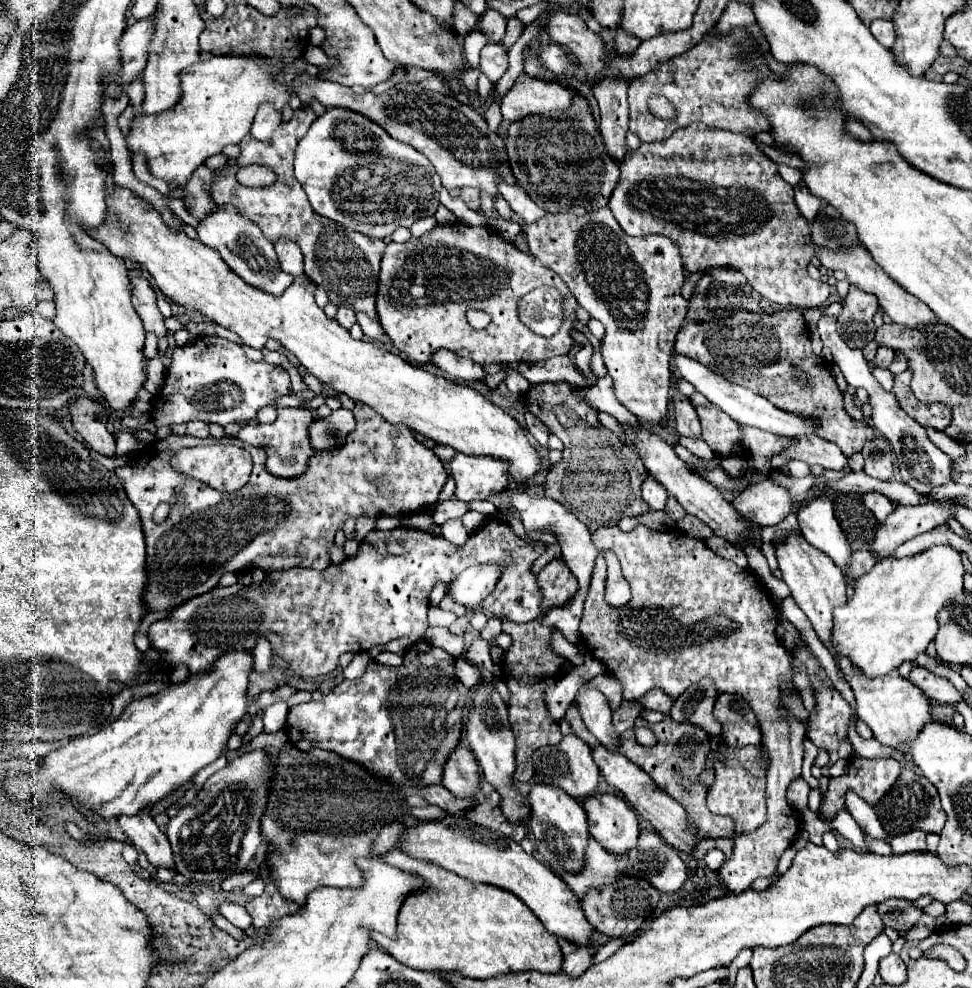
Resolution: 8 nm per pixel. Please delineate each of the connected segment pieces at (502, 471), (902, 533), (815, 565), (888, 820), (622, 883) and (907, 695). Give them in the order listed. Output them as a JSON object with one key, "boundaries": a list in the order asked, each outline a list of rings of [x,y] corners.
{"boundaries":[[[[454,454],[450,474],[456,482],[454,494],[462,502],[488,500],[492,494],[502,494],[510,486],[508,464],[504,460]]],[[[930,502],[924,506],[896,506],[896,512],[892,512],[880,526],[878,532],[874,536],[874,546],[870,546],[870,552],[874,552],[878,556],[878,560],[884,560],[888,556],[894,554],[894,550],[904,544],[906,540],[922,534],[922,532],[930,532],[932,528],[946,524],[946,520],[954,518],[954,502]]],[[[790,532],[784,542],[774,542],[776,558],[782,570],[782,580],[788,584],[794,602],[804,610],[808,620],[812,622],[818,638],[826,642],[830,648],[830,634],[832,634],[832,610],[836,606],[846,604],[846,582],[842,572],[838,572],[838,566],[818,548],[808,544],[802,534]]],[[[902,770],[898,780],[894,782],[892,790],[886,792],[886,796],[876,804],[876,814],[882,824],[882,828],[888,832],[888,838],[894,838],[898,834],[906,834],[912,830],[924,830],[932,834],[940,834],[946,822],[946,814],[940,808],[940,796],[932,782],[928,782],[924,776],[920,776],[914,770]]],[[[620,878],[612,886],[604,886],[602,890],[590,890],[588,896],[582,900],[582,910],[596,932],[610,938],[628,938],[654,912],[658,900],[660,894],[648,882],[640,878]]],[[[840,660],[840,668],[844,670],[846,680],[854,690],[856,704],[858,704],[858,718],[870,726],[870,730],[874,732],[874,738],[882,746],[894,748],[904,754],[902,746],[910,744],[918,736],[918,732],[926,724],[932,722],[932,714],[930,714],[932,702],[914,684],[910,684],[910,680],[900,678],[898,670],[894,670],[888,676],[882,676],[882,678],[866,680],[866,676],[860,674],[848,660]]]]}

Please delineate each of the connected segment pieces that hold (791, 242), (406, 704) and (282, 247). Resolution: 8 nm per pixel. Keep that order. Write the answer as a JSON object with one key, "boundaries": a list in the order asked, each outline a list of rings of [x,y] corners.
{"boundaries":[[[[690,124],[690,126],[684,126],[684,128],[678,128],[670,138],[666,140],[660,140],[660,142],[652,142],[652,144],[640,144],[640,148],[636,150],[630,150],[626,148],[626,156],[618,162],[620,166],[620,180],[610,196],[610,210],[614,214],[614,218],[618,220],[618,224],[622,226],[622,230],[630,236],[646,236],[646,234],[660,234],[660,236],[666,236],[666,238],[674,238],[676,240],[676,246],[680,250],[680,256],[682,256],[682,264],[688,272],[706,272],[708,268],[718,268],[718,266],[728,266],[728,268],[734,268],[738,272],[742,272],[748,280],[748,284],[764,298],[768,298],[770,302],[782,306],[782,308],[820,308],[820,306],[826,306],[828,304],[828,296],[830,296],[830,286],[820,282],[820,280],[812,280],[808,276],[808,264],[812,262],[812,258],[816,256],[814,248],[810,246],[810,230],[808,230],[808,222],[806,218],[798,212],[796,204],[794,204],[794,188],[784,182],[778,174],[778,168],[776,164],[764,156],[752,142],[752,138],[744,136],[744,134],[734,134],[734,132],[726,132],[726,130],[716,130],[716,128],[710,128],[706,124]]],[[[422,640],[404,652],[402,666],[392,668],[372,662],[360,678],[342,680],[322,700],[294,706],[286,718],[286,732],[294,744],[312,744],[314,748],[336,752],[342,758],[350,758],[350,762],[362,764],[372,776],[390,780],[394,786],[440,784],[444,762],[462,736],[462,714],[466,712],[468,692],[454,676],[454,658]]],[[[278,240],[274,242],[274,250],[278,254],[278,262],[280,262],[280,268],[292,276],[300,276],[304,270],[302,270],[302,252],[300,248],[292,242],[292,240]]]]}

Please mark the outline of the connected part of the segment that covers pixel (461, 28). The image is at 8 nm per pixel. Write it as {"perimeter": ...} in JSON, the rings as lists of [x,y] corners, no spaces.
{"perimeter":[[[458,2],[458,6],[454,8],[454,28],[460,36],[466,36],[468,32],[472,32],[472,28],[476,28],[480,22],[478,14],[472,14],[466,6],[462,6]]]}

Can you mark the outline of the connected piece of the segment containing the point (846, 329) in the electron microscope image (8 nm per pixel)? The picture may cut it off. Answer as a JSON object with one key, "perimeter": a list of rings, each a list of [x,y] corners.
{"perimeter":[[[850,286],[848,296],[842,300],[842,312],[836,318],[840,336],[848,342],[852,342],[854,338],[862,338],[862,346],[868,340],[874,340],[876,326],[872,322],[872,316],[876,314],[876,310],[878,300],[874,294]]]}

